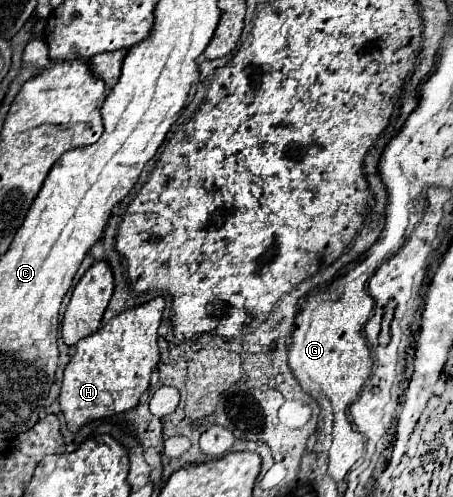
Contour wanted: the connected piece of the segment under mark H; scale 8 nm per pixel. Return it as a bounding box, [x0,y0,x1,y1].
[59,297,163,433]

